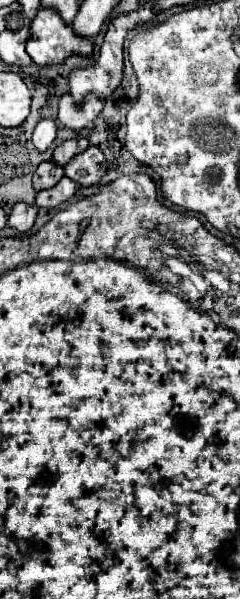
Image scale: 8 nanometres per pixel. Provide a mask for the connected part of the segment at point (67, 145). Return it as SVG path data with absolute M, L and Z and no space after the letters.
M70 139L70 141L64 141L64 143L60 143L60 145L54 149L52 163L64 167L66 161L70 161L76 153L82 153L88 145L90 145L88 139Z

